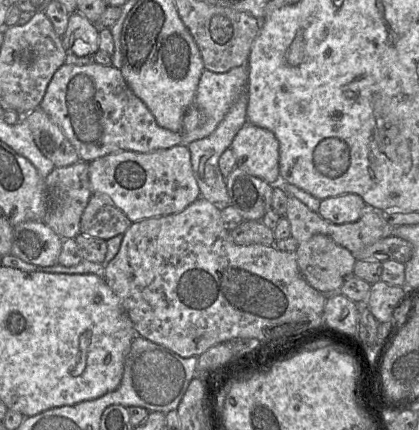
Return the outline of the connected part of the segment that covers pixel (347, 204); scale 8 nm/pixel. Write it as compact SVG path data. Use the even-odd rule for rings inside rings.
M348 193L322 199L317 212L328 221L343 224L357 221L367 208L359 195Z

